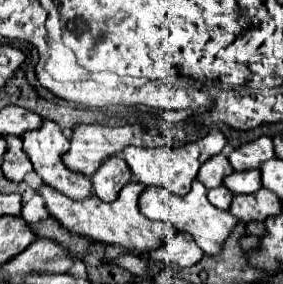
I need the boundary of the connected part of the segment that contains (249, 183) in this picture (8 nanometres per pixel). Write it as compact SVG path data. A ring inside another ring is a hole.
M247 170L247 172L233 172L223 182L233 194L255 194L255 190L261 188L261 174L259 170Z

